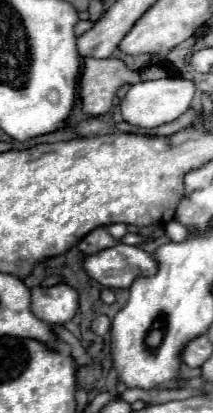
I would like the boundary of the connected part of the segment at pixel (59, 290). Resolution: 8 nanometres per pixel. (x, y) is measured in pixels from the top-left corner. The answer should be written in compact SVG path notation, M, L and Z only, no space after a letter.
M68 284L52 288L32 288L32 312L50 324L66 324L74 318L80 304L80 294Z

